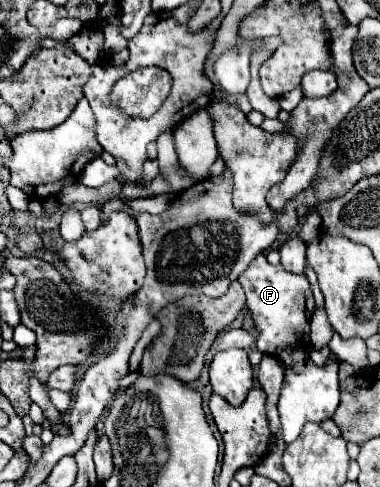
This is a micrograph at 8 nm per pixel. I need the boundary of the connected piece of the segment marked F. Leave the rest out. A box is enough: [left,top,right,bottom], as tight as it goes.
[239,253,339,443]

